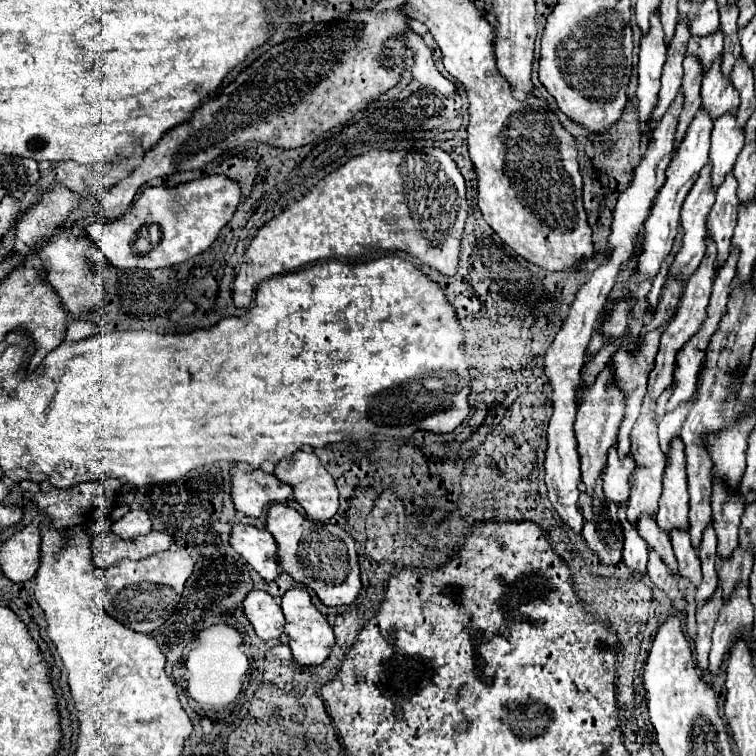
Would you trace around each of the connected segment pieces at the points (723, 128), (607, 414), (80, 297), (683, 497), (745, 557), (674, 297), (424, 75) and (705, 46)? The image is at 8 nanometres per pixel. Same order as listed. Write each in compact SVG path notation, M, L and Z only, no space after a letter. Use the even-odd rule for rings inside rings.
M724 114L714 122L710 166L712 166L712 188L718 188L726 174L732 172L736 156L744 144L744 132L738 128L734 114Z
M612 360L608 366L596 376L596 382L590 386L590 390L584 396L584 402L578 408L574 432L578 440L578 454L582 464L582 482L586 484L586 494L594 494L596 480L600 478L602 470L606 468L606 454L616 444L616 432L622 420L622 392L614 386L614 372L612 372Z
M70 228L64 230L62 234L58 234L58 238L54 236L50 240L50 244L46 244L38 256L44 262L44 268L48 270L48 282L58 290L62 302L68 306L68 310L78 316L88 308L100 308L104 304L104 290L102 286L96 282L96 274L90 270L88 258L84 254L88 240L78 238L78 240L68 240Z
M682 440L670 446L668 464L664 470L664 490L660 510L656 514L658 526L670 534L672 530L688 528L688 490L686 490L686 454Z
M736 548L728 560L718 558L718 582L724 588L724 600L730 598L730 594L736 590L738 584L748 582L752 560L754 560L752 554L742 552L740 548Z
M670 280L670 284L666 286L666 290L664 290L664 294L662 294L662 300L660 300L660 304L658 304L658 308L656 308L654 318L648 320L648 324L642 328L642 334L658 328L664 320L668 320L668 318L672 316L672 312L676 310L680 296L682 296L682 284L676 282L676 280Z
M408 32L406 38L408 38L408 48L416 50L414 66L412 66L412 76L414 76L414 80L418 80L418 82L424 84L424 86L430 86L430 88L438 90L438 92L444 94L444 96L454 96L456 90L458 90L456 84L450 82L448 78L444 78L444 76L438 72L438 68L436 68L436 64L434 64L434 60L432 60L432 54L430 54L428 46L426 46L422 40L418 40L418 34L414 34L414 32Z
M718 30L716 34L710 34L710 36L704 36L704 38L692 38L688 42L688 52L692 56L698 56L698 62L702 62L704 72L710 70L710 64L720 58L720 54L722 54L722 40L724 40L722 32Z

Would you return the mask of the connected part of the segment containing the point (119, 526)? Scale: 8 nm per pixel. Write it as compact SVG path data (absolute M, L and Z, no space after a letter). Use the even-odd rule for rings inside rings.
M130 510L120 520L112 524L112 532L122 538L132 538L138 534L148 534L152 530L152 522L144 510Z

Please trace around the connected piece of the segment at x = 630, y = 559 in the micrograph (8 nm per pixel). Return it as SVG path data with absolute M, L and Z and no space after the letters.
M626 502L620 504L620 524L624 528L624 552L622 552L622 560L624 564L634 570L634 572L646 572L646 564L648 564L648 544L638 536L638 530L626 520Z

